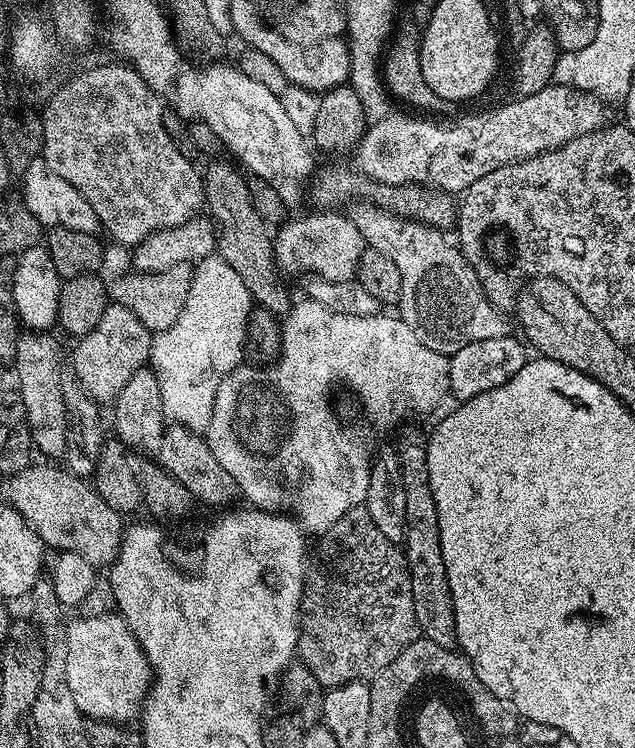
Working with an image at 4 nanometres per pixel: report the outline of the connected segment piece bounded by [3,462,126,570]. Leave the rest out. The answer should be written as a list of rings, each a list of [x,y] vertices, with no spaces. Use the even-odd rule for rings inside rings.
[[[39,462],[33,463],[31,466],[23,468],[18,474],[7,477],[3,481],[4,483],[4,496],[3,499],[7,503],[11,504],[12,507],[18,510],[18,514],[22,514],[22,518],[30,525],[33,530],[38,534],[38,538],[46,545],[49,549],[56,548],[57,553],[62,552],[73,552],[74,554],[82,554],[82,558],[86,558],[86,562],[90,562],[92,567],[97,570],[107,569],[114,561],[116,561],[116,556],[120,553],[120,546],[124,543],[124,530],[126,527],[126,520],[121,513],[114,510],[114,506],[106,506],[106,502],[102,502],[102,498],[98,493],[96,493],[95,487],[85,477],[76,476],[74,473],[70,472],[67,467],[60,466],[60,468],[55,468],[55,463],[44,462],[48,464],[39,464]]]

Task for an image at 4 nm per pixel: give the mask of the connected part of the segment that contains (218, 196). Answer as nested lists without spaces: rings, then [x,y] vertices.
[[[224,158],[213,159],[209,164],[212,165],[202,172],[204,204],[207,215],[216,226],[218,254],[237,272],[238,278],[242,278],[246,290],[250,290],[253,301],[259,307],[277,318],[283,318],[291,310],[294,296],[288,293],[286,285],[280,284],[282,276],[276,267],[276,255],[272,253],[274,236],[269,225],[258,218],[254,202],[250,202],[245,173],[235,163],[227,164]]]

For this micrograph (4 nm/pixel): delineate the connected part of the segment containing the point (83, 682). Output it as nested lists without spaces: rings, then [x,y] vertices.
[[[113,614],[102,618],[86,618],[80,616],[66,628],[66,682],[70,682],[70,694],[74,694],[74,702],[78,710],[93,721],[108,721],[111,724],[128,726],[141,715],[148,689],[152,687],[152,667],[148,664],[146,654],[134,638],[130,626],[123,616]]]

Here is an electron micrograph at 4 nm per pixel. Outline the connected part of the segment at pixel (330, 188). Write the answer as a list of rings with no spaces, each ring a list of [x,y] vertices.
[[[332,164],[329,168],[315,169],[306,192],[310,200],[316,203],[317,209],[340,210],[351,205],[353,201],[367,202],[391,210],[398,216],[407,216],[409,220],[419,220],[421,224],[429,224],[432,228],[448,230],[451,224],[453,227],[457,223],[457,201],[442,189],[429,188],[423,184],[379,184],[377,180],[370,180],[351,167],[348,168],[339,168],[338,165]]]

